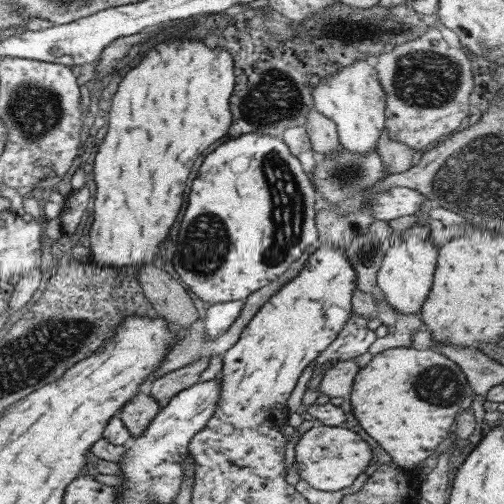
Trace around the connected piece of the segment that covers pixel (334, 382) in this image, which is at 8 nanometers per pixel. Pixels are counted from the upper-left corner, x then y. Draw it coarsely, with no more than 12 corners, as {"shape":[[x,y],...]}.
{"shape":[[337,361],[315,390],[305,389],[301,404],[311,405],[319,394],[330,398],[351,392],[359,366]]}

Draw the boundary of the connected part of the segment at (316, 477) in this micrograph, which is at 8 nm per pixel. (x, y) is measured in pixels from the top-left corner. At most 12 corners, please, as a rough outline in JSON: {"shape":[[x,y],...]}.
{"shape":[[318,423],[294,446],[299,477],[345,490],[371,448],[355,432]]}

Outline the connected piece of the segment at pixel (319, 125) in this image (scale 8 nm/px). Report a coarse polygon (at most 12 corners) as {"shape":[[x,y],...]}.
{"shape":[[314,108],[304,127],[311,148],[335,154],[335,123]]}

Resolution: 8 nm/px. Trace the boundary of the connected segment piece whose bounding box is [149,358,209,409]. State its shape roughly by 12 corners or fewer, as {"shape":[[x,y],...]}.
{"shape":[[209,358],[161,375],[149,395],[159,408],[185,387],[198,382]]}

